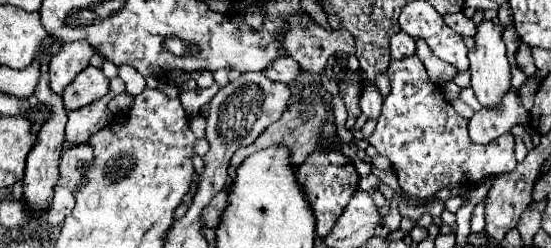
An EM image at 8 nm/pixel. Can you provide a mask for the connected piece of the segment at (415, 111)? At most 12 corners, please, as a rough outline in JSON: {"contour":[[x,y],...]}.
{"contour":[[417,55],[389,63],[369,143],[413,201],[509,173],[513,135],[475,145]]}

